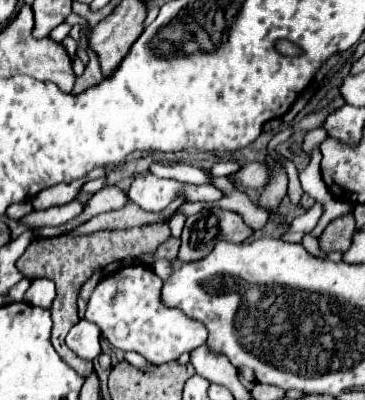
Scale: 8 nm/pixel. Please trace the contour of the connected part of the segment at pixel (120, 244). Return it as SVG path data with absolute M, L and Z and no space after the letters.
M158 223L158 225L142 225L142 227L132 227L126 231L98 231L86 237L70 237L70 235L62 235L62 237L48 237L48 239L34 239L24 255L16 261L16 267L22 275L26 277L46 277L52 279L56 283L56 299L52 305L52 345L58 351L58 355L62 357L62 361L66 361L76 373L80 373L82 377L88 377L92 373L92 363L80 359L74 351L70 351L64 345L64 337L68 335L68 331L78 323L78 307L76 307L76 297L80 287L84 285L84 281L96 271L96 269L104 269L108 263L112 261L122 261L124 257L140 257L142 253L152 253L156 251L156 247L160 243L164 243L170 237L170 229L166 223Z

